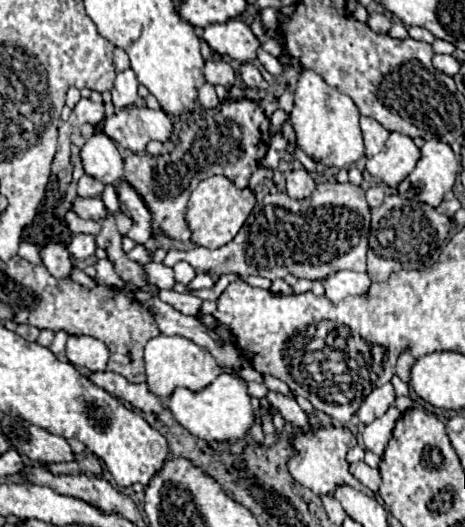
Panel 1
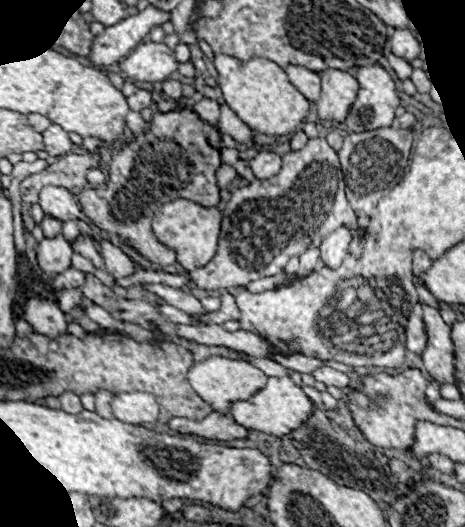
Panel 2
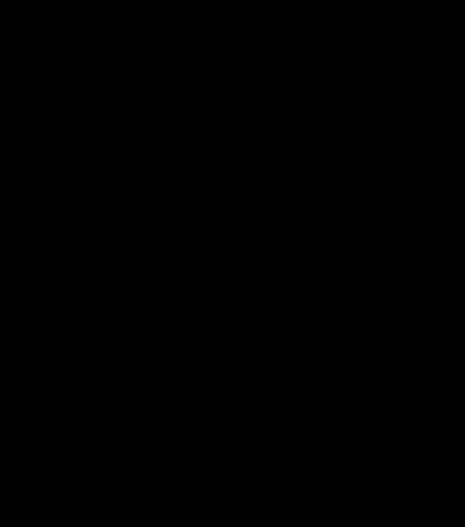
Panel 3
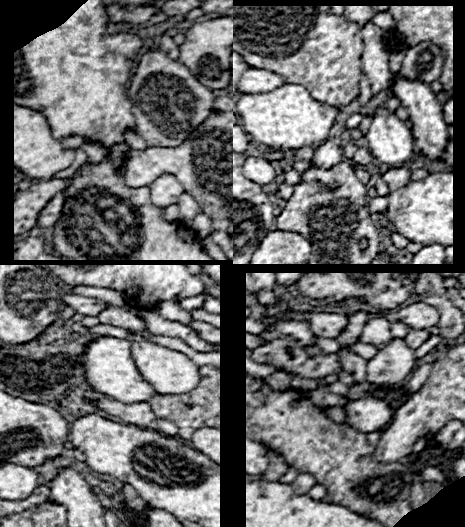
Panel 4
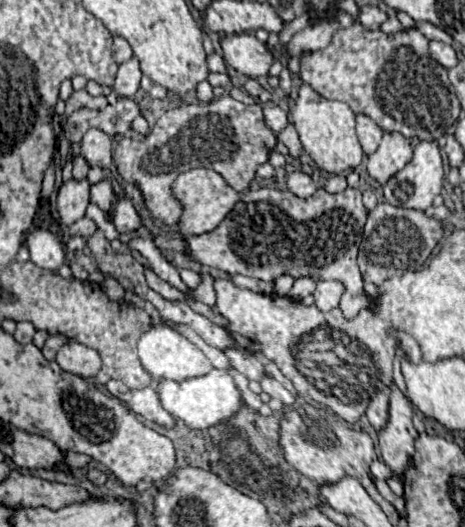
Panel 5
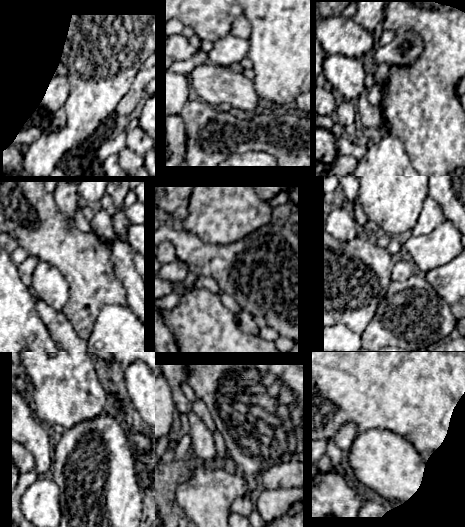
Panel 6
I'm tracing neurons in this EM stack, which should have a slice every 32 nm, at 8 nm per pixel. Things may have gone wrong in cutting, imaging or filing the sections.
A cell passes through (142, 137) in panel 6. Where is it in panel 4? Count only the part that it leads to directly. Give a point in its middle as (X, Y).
(415, 337)

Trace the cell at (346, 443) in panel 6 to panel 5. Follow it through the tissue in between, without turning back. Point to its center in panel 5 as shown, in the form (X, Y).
(411, 347)

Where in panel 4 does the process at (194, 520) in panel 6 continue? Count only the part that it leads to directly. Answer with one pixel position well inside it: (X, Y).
(20, 298)

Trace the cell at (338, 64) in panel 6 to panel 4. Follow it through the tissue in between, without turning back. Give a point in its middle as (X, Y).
(386, 139)

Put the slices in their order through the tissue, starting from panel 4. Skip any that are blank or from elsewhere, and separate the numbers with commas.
4, 5, 2, 1, 6

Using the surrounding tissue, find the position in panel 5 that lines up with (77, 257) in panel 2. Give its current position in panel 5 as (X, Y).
(92, 207)

